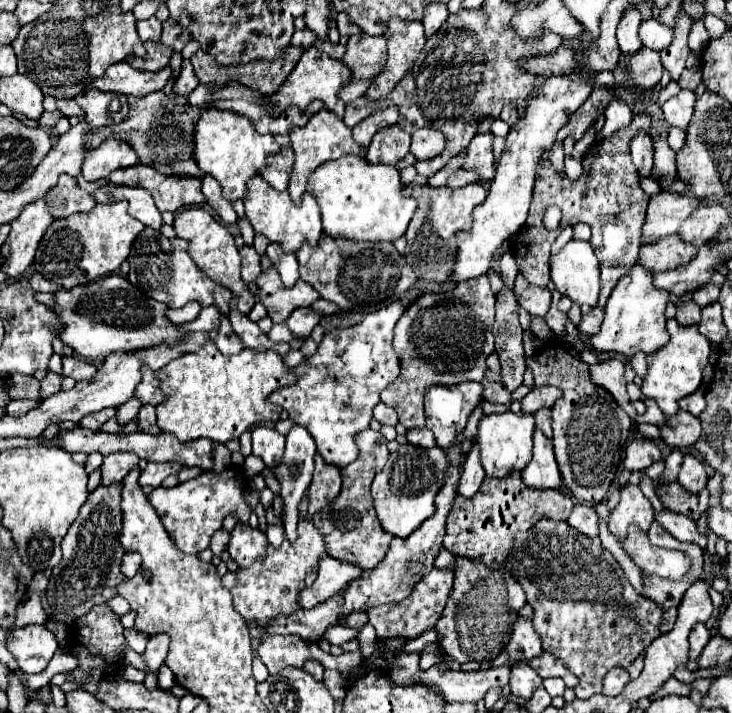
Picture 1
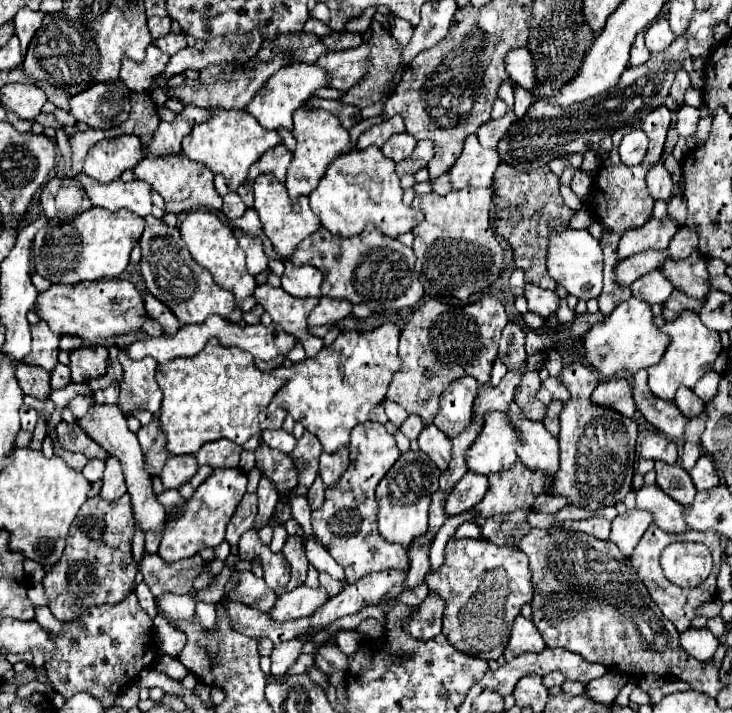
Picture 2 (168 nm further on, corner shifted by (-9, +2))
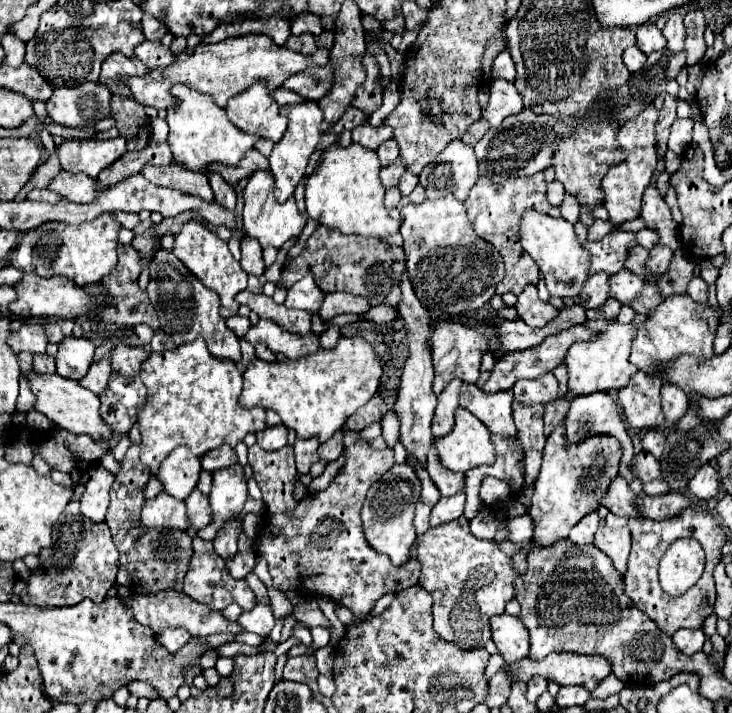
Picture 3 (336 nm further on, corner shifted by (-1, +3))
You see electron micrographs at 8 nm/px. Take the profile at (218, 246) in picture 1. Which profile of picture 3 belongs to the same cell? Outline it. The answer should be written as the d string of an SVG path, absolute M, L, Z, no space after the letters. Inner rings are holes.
M187 222L181 232L175 236L175 248L173 254L185 264L185 268L201 280L201 284L213 292L219 294L221 298L221 316L227 320L237 314L239 304L235 302L235 294L247 288L247 272L239 266L239 262L231 256L227 242L223 242L217 234L201 226L199 222Z

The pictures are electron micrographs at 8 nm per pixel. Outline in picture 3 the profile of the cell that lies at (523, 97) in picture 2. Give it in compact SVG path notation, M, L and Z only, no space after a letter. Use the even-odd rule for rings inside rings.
M493 80L491 82L491 98L487 108L483 110L483 118L491 126L499 126L507 116L519 114L523 110L521 96L517 88L507 80Z

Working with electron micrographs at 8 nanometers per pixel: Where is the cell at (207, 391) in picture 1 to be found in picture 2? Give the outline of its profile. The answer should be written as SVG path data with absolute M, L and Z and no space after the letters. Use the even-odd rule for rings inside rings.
M209 341L207 347L187 359L173 359L157 367L157 383L163 391L163 403L159 411L161 429L167 435L167 451L171 455L195 453L203 443L215 439L229 439L243 445L251 435L261 429L279 429L287 411L269 413L267 405L273 395L285 385L283 379L273 377L245 363L253 359L247 351L235 347L223 347L217 341Z

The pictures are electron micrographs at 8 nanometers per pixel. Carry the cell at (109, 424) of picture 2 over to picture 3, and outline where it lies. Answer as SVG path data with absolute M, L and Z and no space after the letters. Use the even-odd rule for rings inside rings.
M33 370L27 374L27 382L31 384L31 390L35 392L35 410L45 414L55 426L65 428L73 434L89 434L95 440L107 440L111 436L109 426L99 416L99 396L79 386L79 382L63 380L59 374L39 376Z

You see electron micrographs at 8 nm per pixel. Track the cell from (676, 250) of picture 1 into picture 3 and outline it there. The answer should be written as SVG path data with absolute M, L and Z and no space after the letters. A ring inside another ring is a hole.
M599 272L595 276L587 278L587 284L583 284L583 292L579 294L579 304L583 308L599 308L609 296L609 276L605 272Z

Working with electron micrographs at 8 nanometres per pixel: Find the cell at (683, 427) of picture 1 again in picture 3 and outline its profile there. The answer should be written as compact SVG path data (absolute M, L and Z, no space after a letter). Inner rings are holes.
M637 372L627 388L619 390L617 402L623 408L631 428L657 428L665 422L661 412L661 380L651 380L645 372Z

